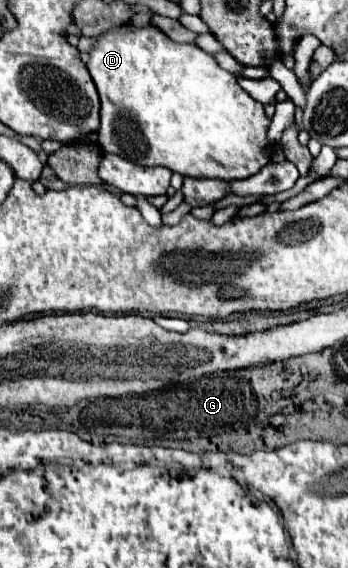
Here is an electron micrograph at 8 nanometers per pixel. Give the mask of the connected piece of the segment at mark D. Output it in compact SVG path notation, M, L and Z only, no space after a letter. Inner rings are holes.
M125 21L123 25L111 27L105 33L101 33L99 37L95 37L95 43L89 51L89 61L87 61L87 69L91 73L91 79L99 91L101 97L101 127L99 127L99 147L105 153L113 153L119 157L125 157L137 165L161 165L167 167L171 171L181 173L183 177L211 177L211 179L223 179L223 181L235 181L235 179L247 179L251 175L255 175L263 165L267 165L269 155L273 151L273 147L267 141L267 127L269 127L269 119L263 111L263 105L257 103L249 93L245 93L239 83L237 77L225 69L219 67L219 63L215 61L213 55L205 53L203 49L199 49L197 45L191 43L173 43L161 29L157 29L155 25L145 25L145 27L131 27L131 21Z

